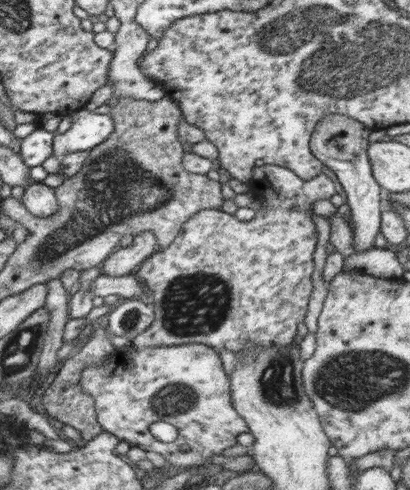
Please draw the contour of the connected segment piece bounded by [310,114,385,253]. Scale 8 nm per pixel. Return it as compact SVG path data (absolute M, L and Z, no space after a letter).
M331 114L318 122L310 140L311 153L334 172L346 193L346 205L351 210L350 223L354 234L352 245L356 253L364 253L375 248L374 240L380 232L381 212L385 209L382 202L384 191L373 178L367 154L370 134L371 130L362 123L346 116Z

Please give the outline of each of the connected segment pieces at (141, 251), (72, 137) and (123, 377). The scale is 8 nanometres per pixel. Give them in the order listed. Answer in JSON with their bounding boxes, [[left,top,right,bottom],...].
[[100,231,158,277],[52,109,113,158],[80,343,248,470]]

